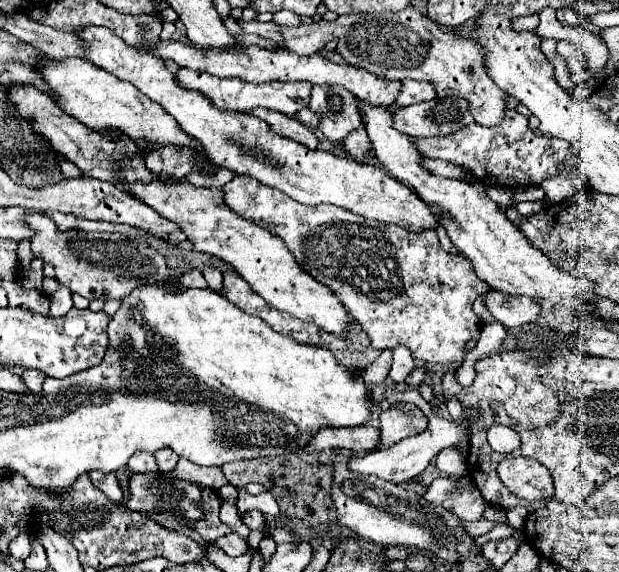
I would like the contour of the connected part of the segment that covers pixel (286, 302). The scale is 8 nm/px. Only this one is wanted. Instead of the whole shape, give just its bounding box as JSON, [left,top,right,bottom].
[128,177,352,337]

